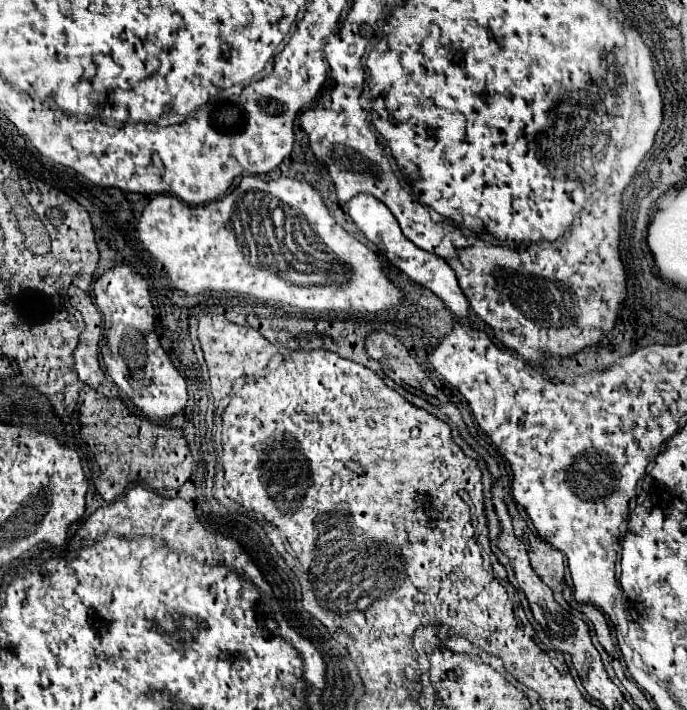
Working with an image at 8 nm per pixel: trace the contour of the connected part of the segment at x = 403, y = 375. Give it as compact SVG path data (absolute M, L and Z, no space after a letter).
M376 332L366 340L366 352L370 358L378 360L382 364L382 370L386 376L390 376L394 382L404 382L412 388L422 388L428 396L440 394L436 386L432 386L428 374L416 364L416 360L410 356L408 348L394 336L386 332Z

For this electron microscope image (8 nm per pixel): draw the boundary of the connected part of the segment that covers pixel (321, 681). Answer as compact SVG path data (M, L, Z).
M302 638L302 658L303 658L303 675L306 681L314 681L314 688L310 685L310 688L314 690L320 690L320 692L324 691L326 688L326 664L324 664L324 660L322 660L322 656L320 656L319 651L306 640L306 638Z

